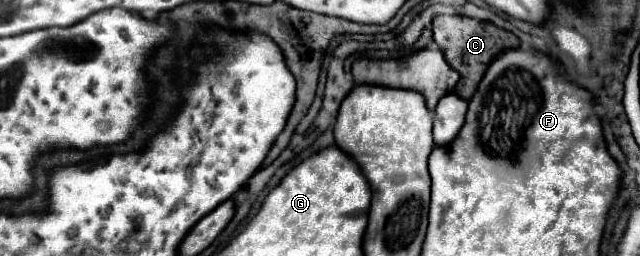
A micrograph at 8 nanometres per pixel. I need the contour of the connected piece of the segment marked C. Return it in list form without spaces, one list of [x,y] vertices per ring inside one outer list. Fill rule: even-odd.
[[[435,16],[435,20],[433,20],[433,38],[439,44],[439,48],[443,50],[445,60],[449,62],[449,66],[453,66],[461,74],[461,80],[459,80],[455,92],[463,100],[471,100],[471,96],[475,94],[479,82],[483,80],[489,64],[501,52],[521,46],[521,42],[515,34],[511,34],[507,30],[501,30],[495,24],[477,22],[477,20],[465,18],[465,16]]]

